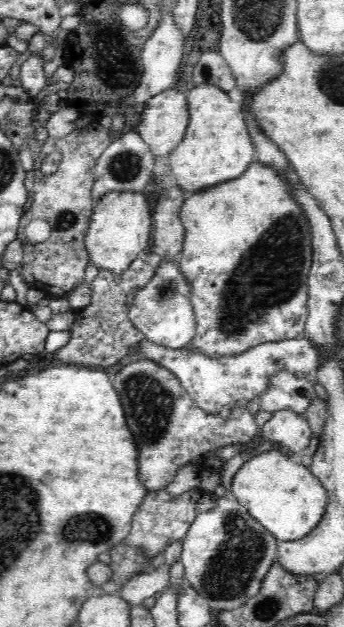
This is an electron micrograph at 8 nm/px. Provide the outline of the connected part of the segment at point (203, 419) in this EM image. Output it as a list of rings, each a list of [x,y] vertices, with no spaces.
[[[137,360],[121,366],[110,381],[121,396],[127,424],[139,442],[139,478],[149,491],[165,489],[181,466],[197,464],[219,448],[249,442],[260,430],[244,403],[231,403],[229,416],[209,413],[187,394],[175,375],[151,360]]]

